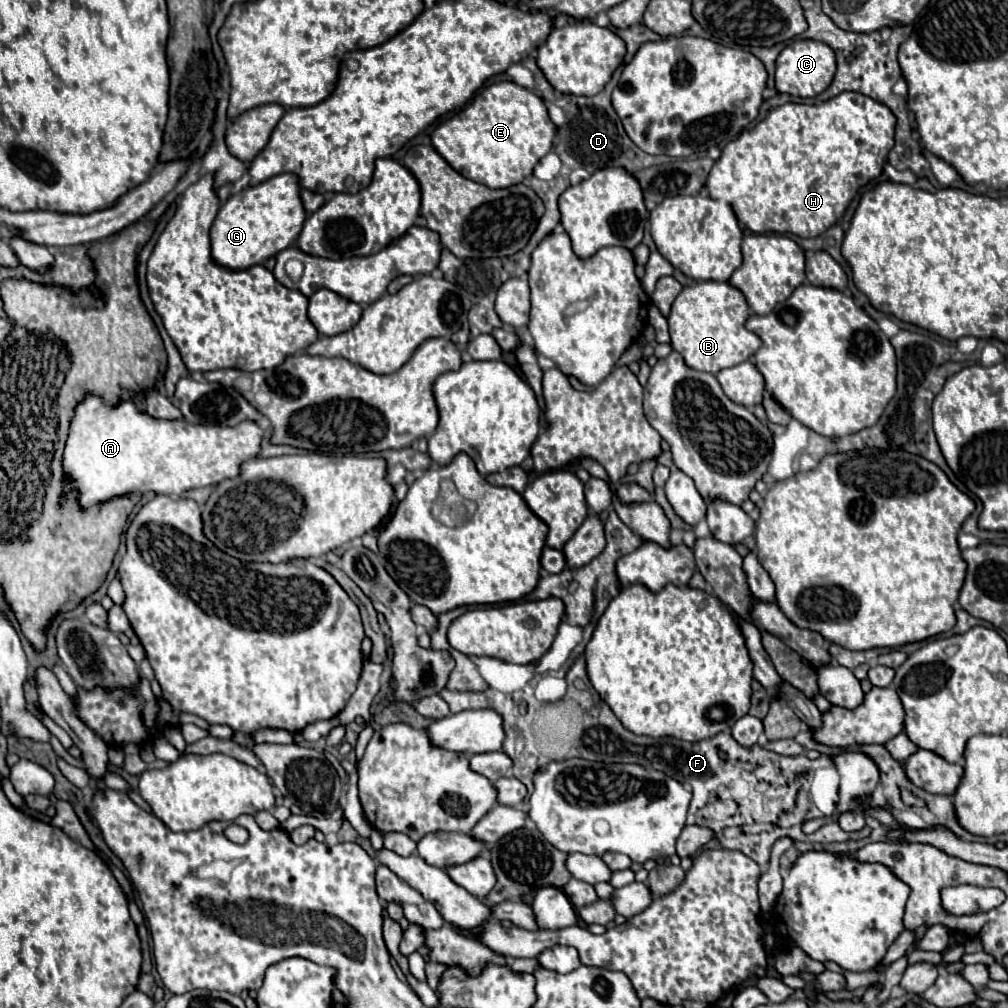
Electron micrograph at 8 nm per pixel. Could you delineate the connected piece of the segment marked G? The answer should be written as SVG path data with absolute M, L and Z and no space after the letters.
M292 173L276 175L260 185L248 187L244 193L232 195L220 207L210 229L212 257L218 265L228 269L248 269L290 247L302 231L304 219L306 211L300 203L300 179Z

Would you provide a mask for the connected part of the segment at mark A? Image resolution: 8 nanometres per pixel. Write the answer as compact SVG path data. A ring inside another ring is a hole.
M86 397L74 411L70 425L70 435L64 451L64 471L70 487L80 491L80 505L90 507L100 501L108 501L118 495L128 495L130 491L162 493L162 495L182 495L188 489L216 485L224 479L240 475L244 461L258 457L264 431L258 423L244 421L234 427L208 427L190 425L186 421L160 421L146 413L140 413L136 403L130 399L120 401L118 407L106 407L98 397Z

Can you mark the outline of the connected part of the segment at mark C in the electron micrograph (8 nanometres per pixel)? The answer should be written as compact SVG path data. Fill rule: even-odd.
M812 39L792 41L786 49L782 49L782 53L776 59L776 89L794 97L816 97L828 87L828 83L832 83L834 73L836 55L830 45Z

